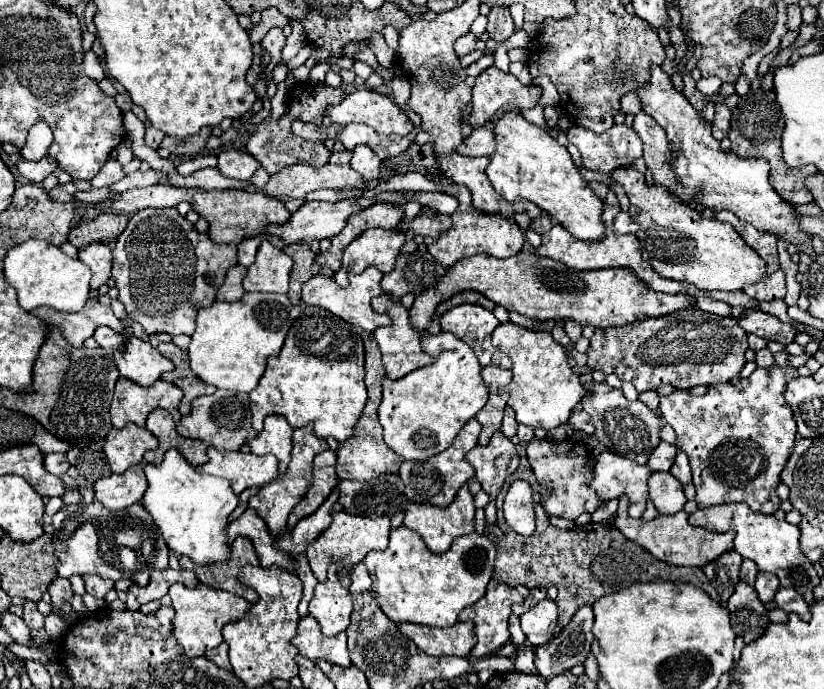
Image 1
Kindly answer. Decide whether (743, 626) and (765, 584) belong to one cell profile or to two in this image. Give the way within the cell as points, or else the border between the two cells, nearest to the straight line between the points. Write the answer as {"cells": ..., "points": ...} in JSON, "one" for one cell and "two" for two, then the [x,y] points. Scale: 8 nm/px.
{"cells":"two","points":[[754,587],[756,589],[756,592],[758,593],[758,598],[765,605]]}

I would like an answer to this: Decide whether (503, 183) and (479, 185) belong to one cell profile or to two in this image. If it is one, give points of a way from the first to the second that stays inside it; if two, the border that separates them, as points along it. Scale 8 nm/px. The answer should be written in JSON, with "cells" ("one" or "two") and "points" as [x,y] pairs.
{"cells":"two","points":[[490,157],[491,162],[486,168],[486,174],[490,182],[492,182],[494,190],[511,203],[517,202],[519,199],[526,200]]}

